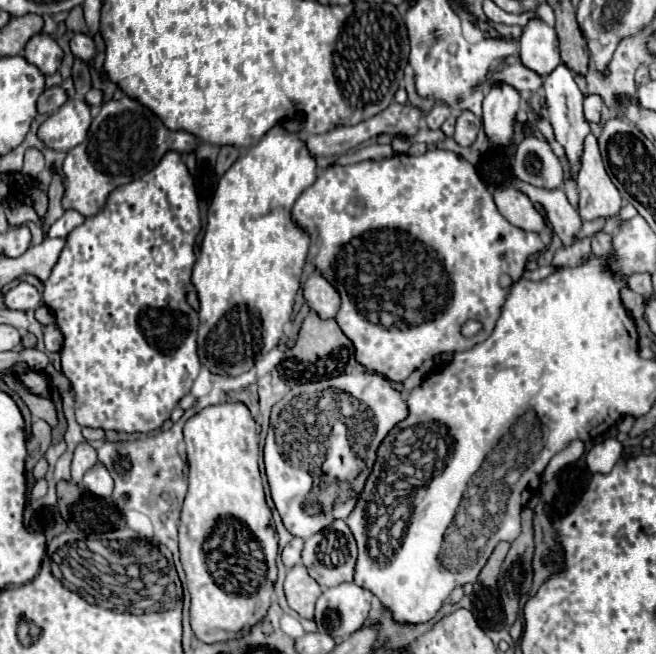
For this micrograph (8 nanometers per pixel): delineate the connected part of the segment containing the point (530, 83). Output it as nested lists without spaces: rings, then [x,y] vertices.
[[[512,64],[512,66],[506,66],[498,72],[494,72],[492,78],[486,80],[486,86],[490,88],[490,86],[494,86],[494,82],[506,82],[508,86],[514,86],[518,92],[524,92],[524,90],[534,92],[542,86],[542,78],[522,64]]]

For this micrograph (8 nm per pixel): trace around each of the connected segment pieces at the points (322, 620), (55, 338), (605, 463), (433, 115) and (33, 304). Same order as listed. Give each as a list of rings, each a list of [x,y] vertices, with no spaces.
[[[338,584],[334,588],[328,588],[322,592],[320,600],[316,602],[316,622],[320,626],[320,630],[328,632],[326,628],[326,610],[336,610],[340,624],[338,628],[332,628],[330,634],[334,638],[346,638],[348,634],[352,634],[354,630],[358,630],[368,612],[370,612],[370,604],[372,602],[372,594],[370,590],[358,586],[358,584]]]
[[[52,322],[52,324],[46,324],[42,326],[42,332],[44,332],[44,342],[46,342],[46,348],[48,350],[60,350],[60,344],[62,344],[62,332],[58,330],[58,326]]]
[[[606,438],[604,442],[594,444],[586,454],[588,470],[598,474],[608,474],[614,468],[614,464],[620,460],[622,450],[624,448],[616,438]]]
[[[438,102],[438,104],[426,114],[426,124],[428,124],[430,130],[438,130],[448,116],[450,116],[450,108],[448,108],[446,104]]]
[[[18,282],[14,288],[10,288],[8,292],[2,294],[4,304],[8,310],[36,310],[38,306],[42,306],[42,298],[40,292],[36,290],[36,286],[28,284],[28,282]]]

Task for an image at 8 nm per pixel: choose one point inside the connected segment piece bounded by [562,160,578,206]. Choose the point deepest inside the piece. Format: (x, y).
(570, 190)

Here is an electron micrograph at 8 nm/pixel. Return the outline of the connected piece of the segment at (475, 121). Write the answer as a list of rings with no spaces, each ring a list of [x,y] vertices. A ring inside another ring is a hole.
[[[462,112],[456,120],[456,132],[454,132],[454,140],[460,144],[460,146],[470,146],[474,144],[476,136],[478,136],[478,130],[480,130],[482,122],[478,116],[474,116],[472,112]]]

